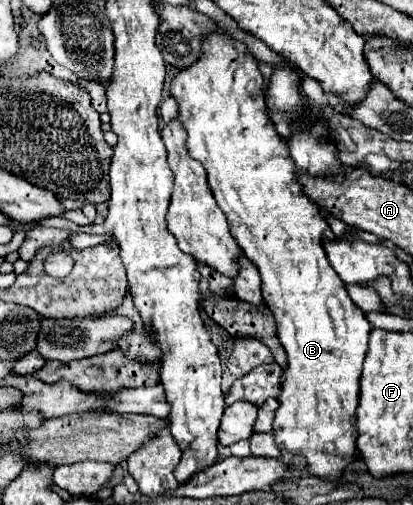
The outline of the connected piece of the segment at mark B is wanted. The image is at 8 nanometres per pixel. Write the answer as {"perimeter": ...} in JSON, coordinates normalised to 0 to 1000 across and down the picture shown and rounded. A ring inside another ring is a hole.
{"perimeter":[[[533,51],[523,63],[489,71],[484,87],[489,111],[426,147],[412,182],[436,214],[431,234],[455,261],[455,301],[499,333],[504,364],[533,416],[552,432],[557,463],[586,491],[591,507],[615,519],[630,539],[634,586],[673,638],[673,673],[697,701],[688,768],[673,784],[678,812],[668,812],[659,859],[668,879],[683,887],[688,915],[702,915],[707,903],[726,899],[751,919],[751,939],[775,947],[818,947],[867,895],[867,756],[901,646],[886,634],[886,622],[847,594],[838,562],[789,511],[785,479],[814,475],[814,467],[785,440],[775,412],[736,388],[726,360],[717,360],[717,329],[702,317],[697,289],[673,269],[644,222],[634,178],[639,154],[625,139],[625,119],[586,79],[557,71]]]}

